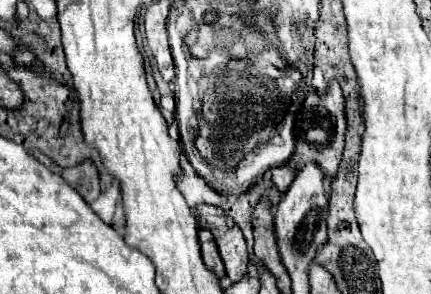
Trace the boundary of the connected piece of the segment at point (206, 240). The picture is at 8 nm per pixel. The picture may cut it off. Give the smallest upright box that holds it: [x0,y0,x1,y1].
[198,230,226,278]

